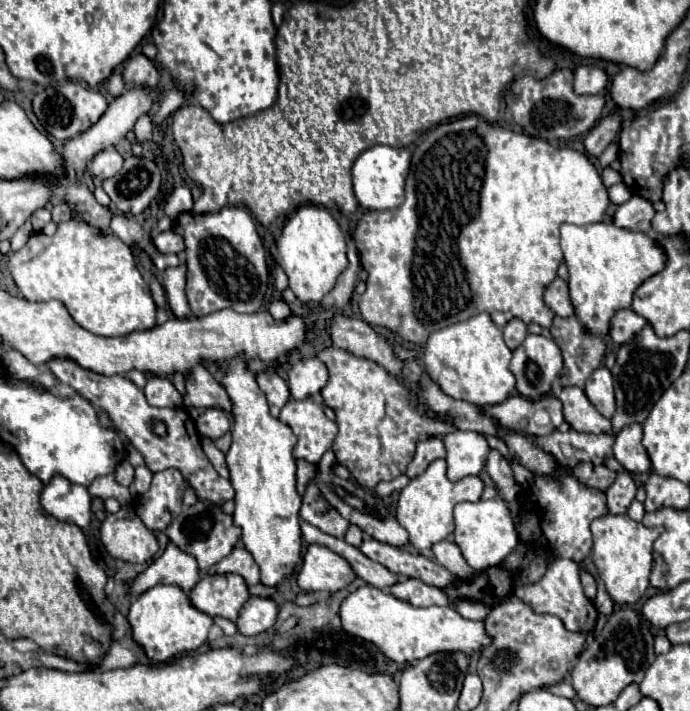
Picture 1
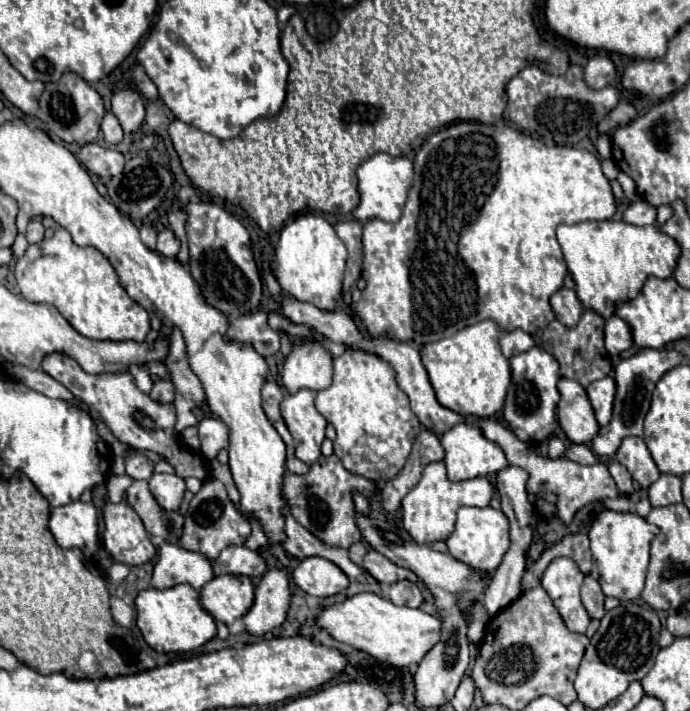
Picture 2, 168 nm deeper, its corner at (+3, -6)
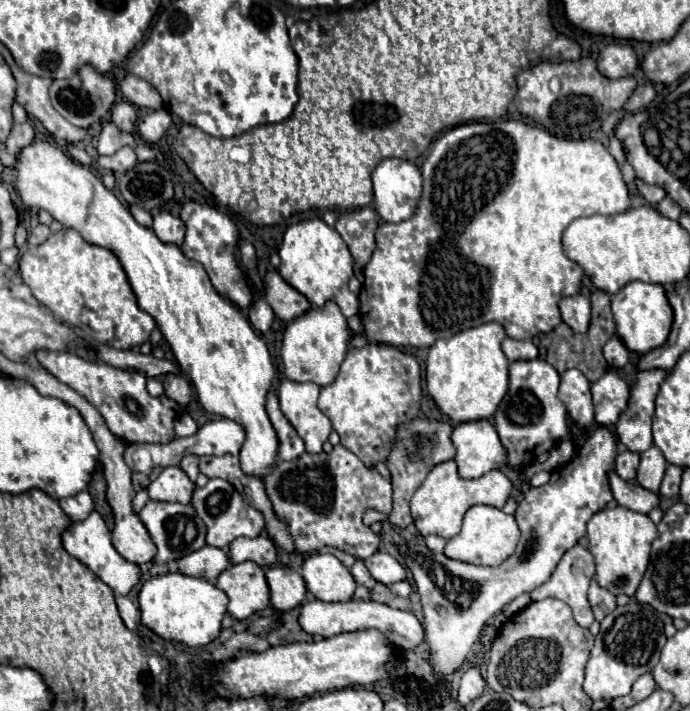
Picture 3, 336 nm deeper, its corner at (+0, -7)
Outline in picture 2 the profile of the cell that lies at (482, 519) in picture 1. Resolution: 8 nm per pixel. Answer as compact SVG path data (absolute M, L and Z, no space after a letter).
M463 506L457 510L455 530L447 538L447 546L453 558L465 562L473 570L485 570L485 574L491 574L495 572L503 554L509 548L509 520L501 510L495 510L491 506L487 508Z

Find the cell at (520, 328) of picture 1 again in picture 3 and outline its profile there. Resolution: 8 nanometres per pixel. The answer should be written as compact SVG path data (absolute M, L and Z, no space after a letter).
M506 337L502 343L502 351L510 361L518 359L536 359L538 357L538 347L532 341L516 341Z

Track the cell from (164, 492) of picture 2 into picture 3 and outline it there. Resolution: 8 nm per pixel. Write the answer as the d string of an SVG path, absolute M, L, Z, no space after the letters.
M166 467L150 485L146 487L150 499L156 501L178 501L188 505L196 483L188 479L188 475L180 467Z

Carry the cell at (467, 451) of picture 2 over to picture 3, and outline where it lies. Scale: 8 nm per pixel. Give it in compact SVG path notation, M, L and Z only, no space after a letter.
M486 419L460 423L454 427L452 441L456 447L458 473L464 479L476 479L492 469L506 465L506 451L494 425Z

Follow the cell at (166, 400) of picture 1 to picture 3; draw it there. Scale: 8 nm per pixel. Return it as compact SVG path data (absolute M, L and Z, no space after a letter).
M174 373L166 375L164 377L164 389L166 389L166 397L174 399L182 407L188 405L188 401L190 401L190 381L184 375L174 375Z

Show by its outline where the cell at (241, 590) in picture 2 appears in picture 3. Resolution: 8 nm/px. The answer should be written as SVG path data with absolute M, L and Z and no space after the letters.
M256 563L230 565L218 577L216 585L228 595L228 613L234 619L246 619L270 605L270 589L264 569L256 567Z

